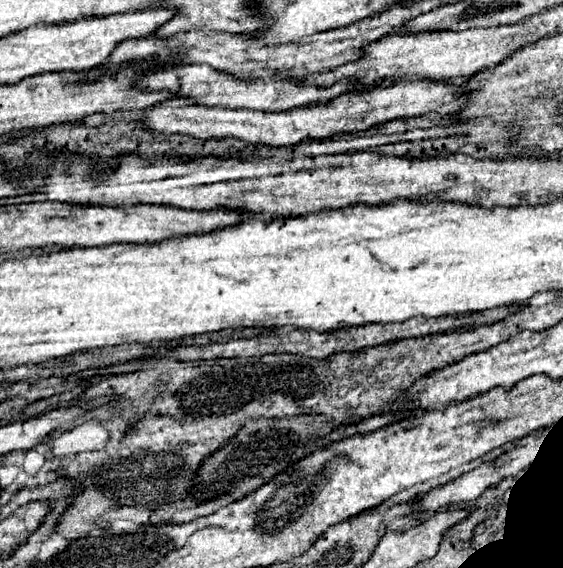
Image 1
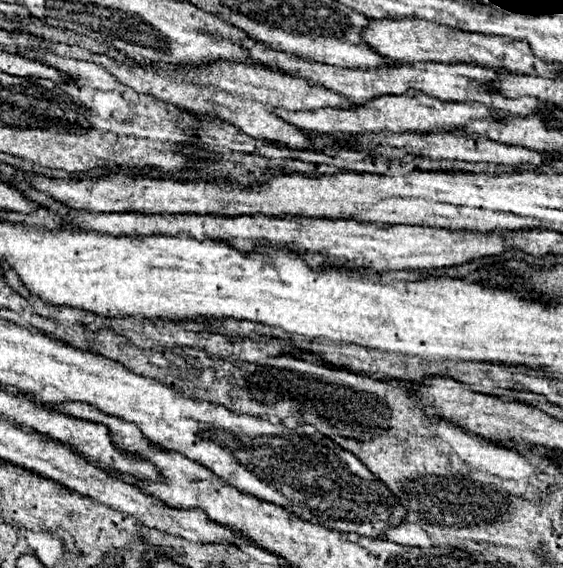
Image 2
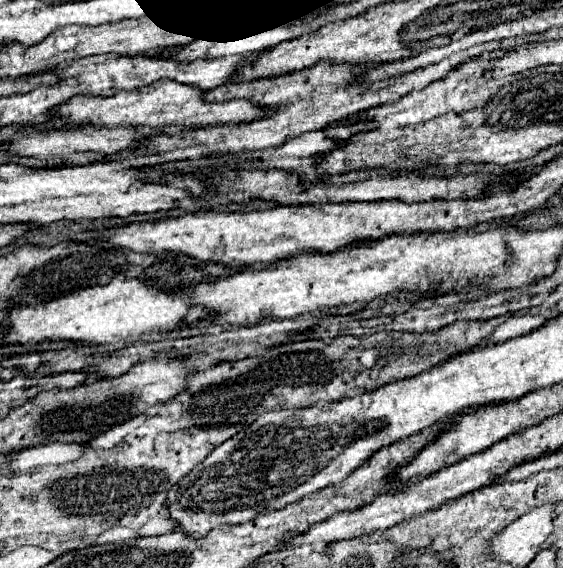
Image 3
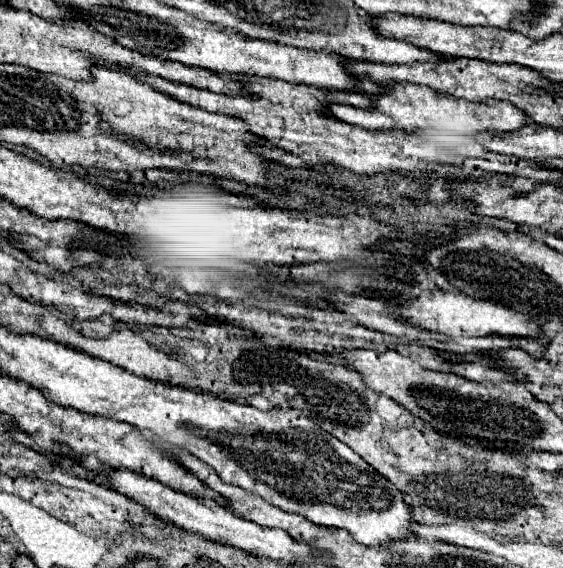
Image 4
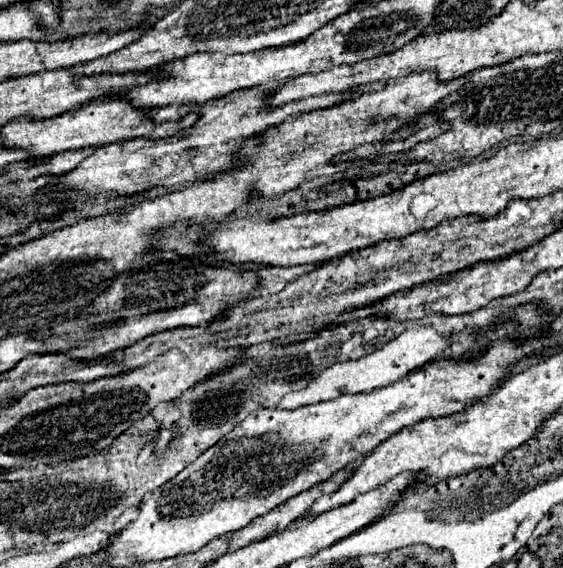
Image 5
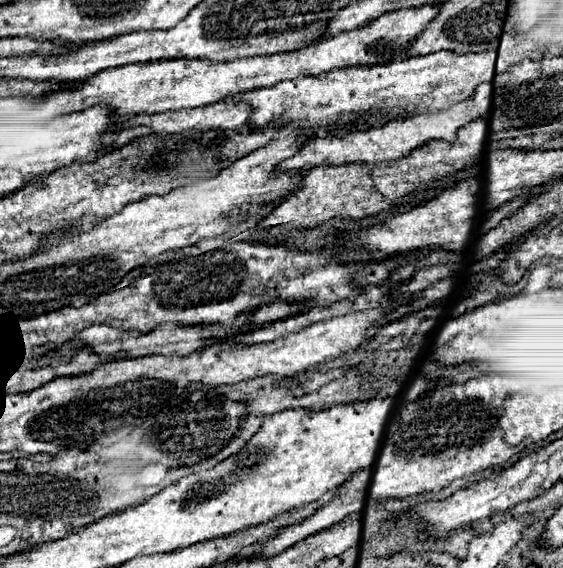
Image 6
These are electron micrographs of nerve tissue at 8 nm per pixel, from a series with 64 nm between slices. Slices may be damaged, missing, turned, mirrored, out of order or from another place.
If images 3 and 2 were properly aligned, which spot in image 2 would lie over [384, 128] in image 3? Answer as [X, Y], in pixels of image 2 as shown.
[196, 139]

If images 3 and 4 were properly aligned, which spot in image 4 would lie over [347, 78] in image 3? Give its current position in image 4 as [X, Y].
[215, 78]

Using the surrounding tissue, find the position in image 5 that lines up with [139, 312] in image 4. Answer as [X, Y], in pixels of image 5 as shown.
[409, 309]

